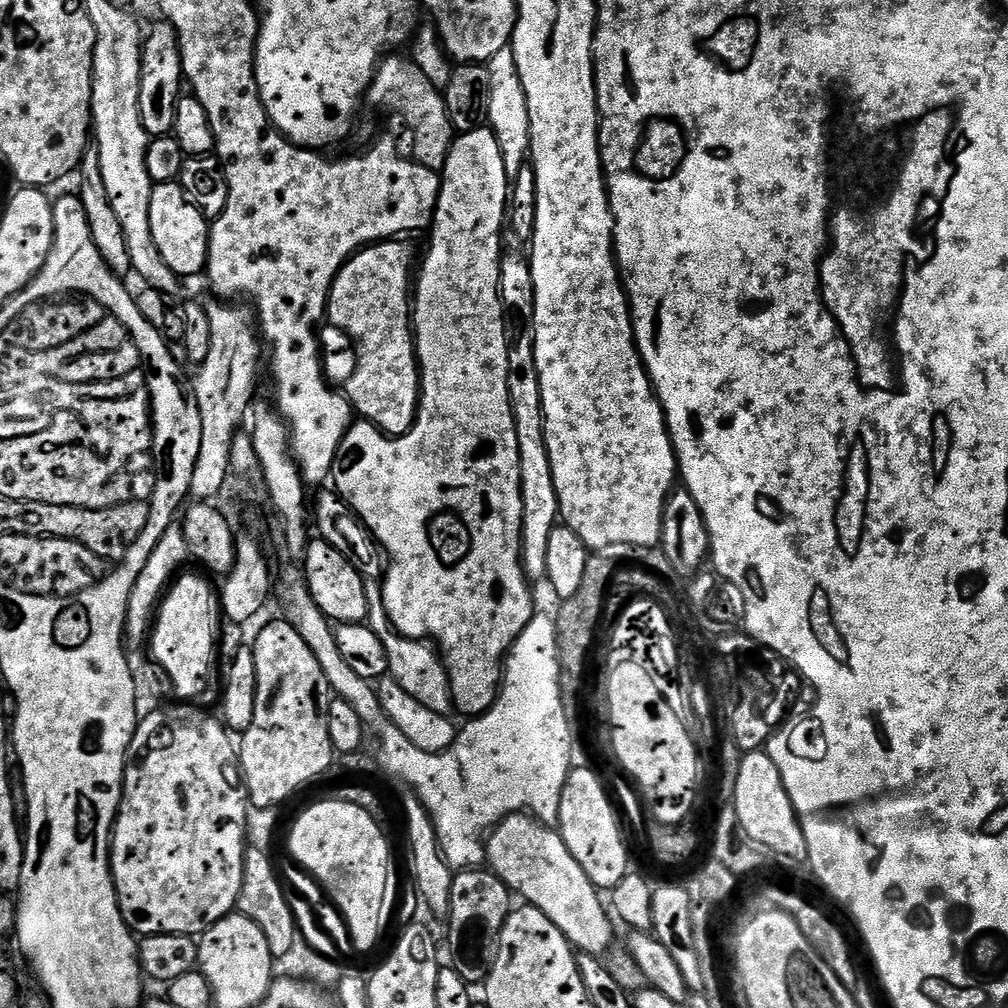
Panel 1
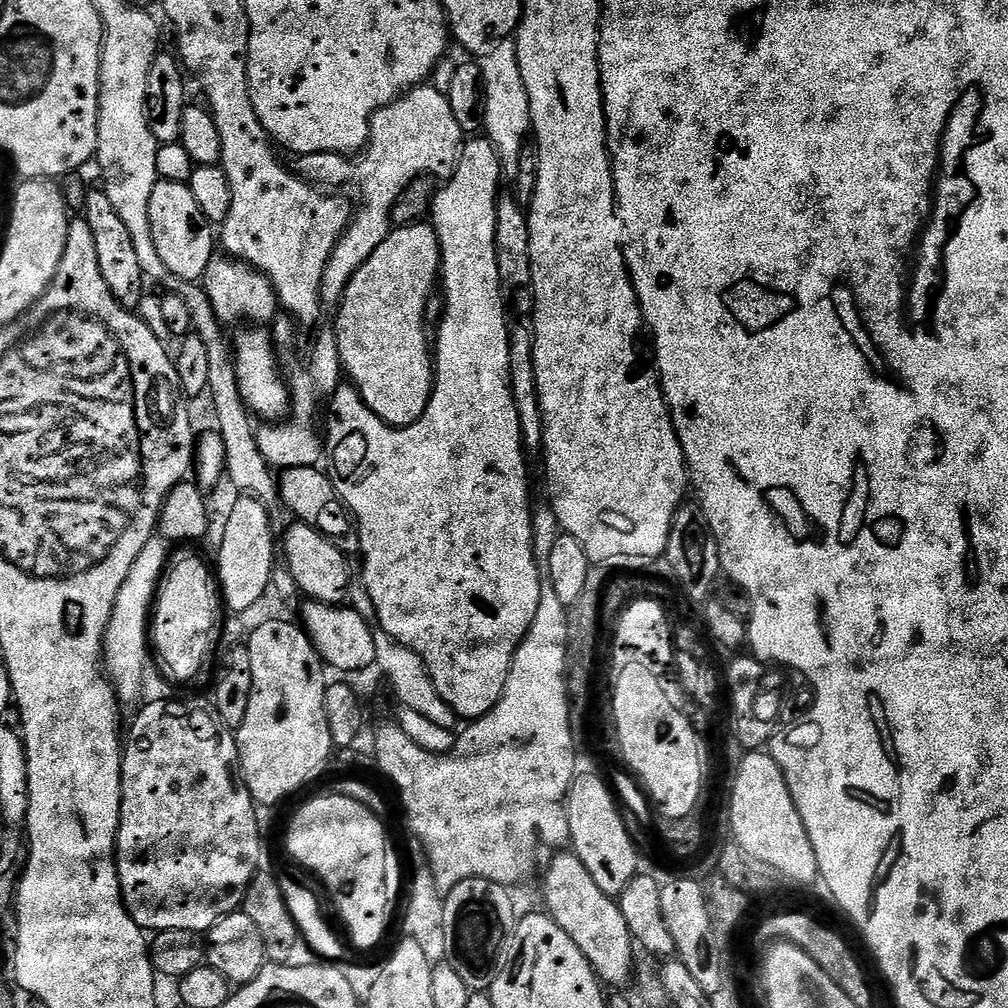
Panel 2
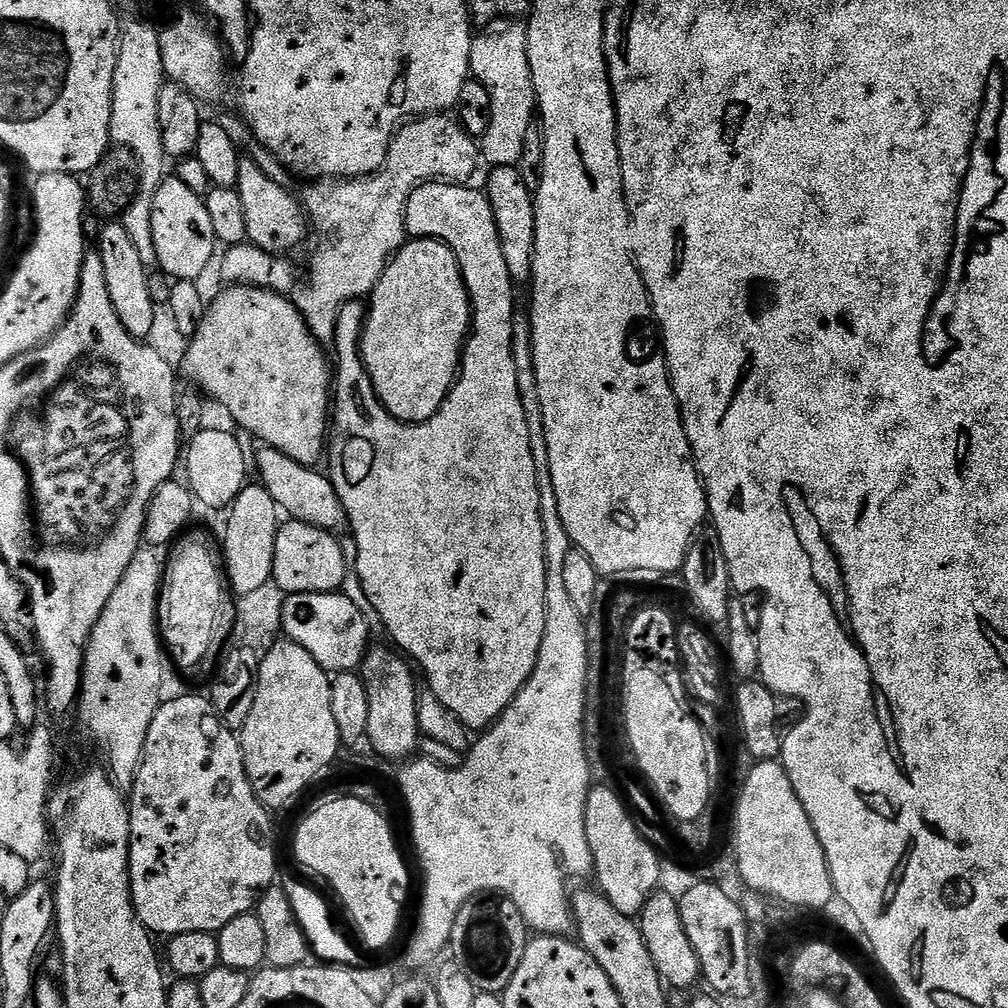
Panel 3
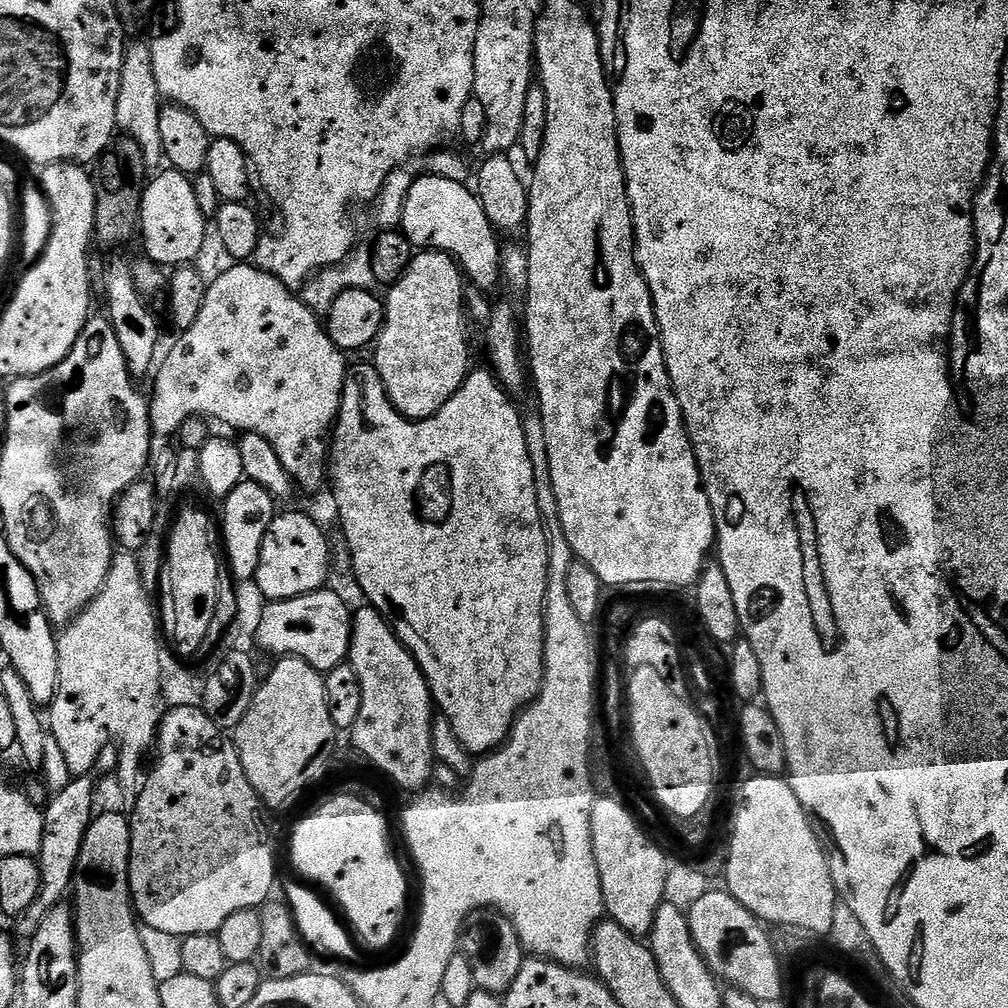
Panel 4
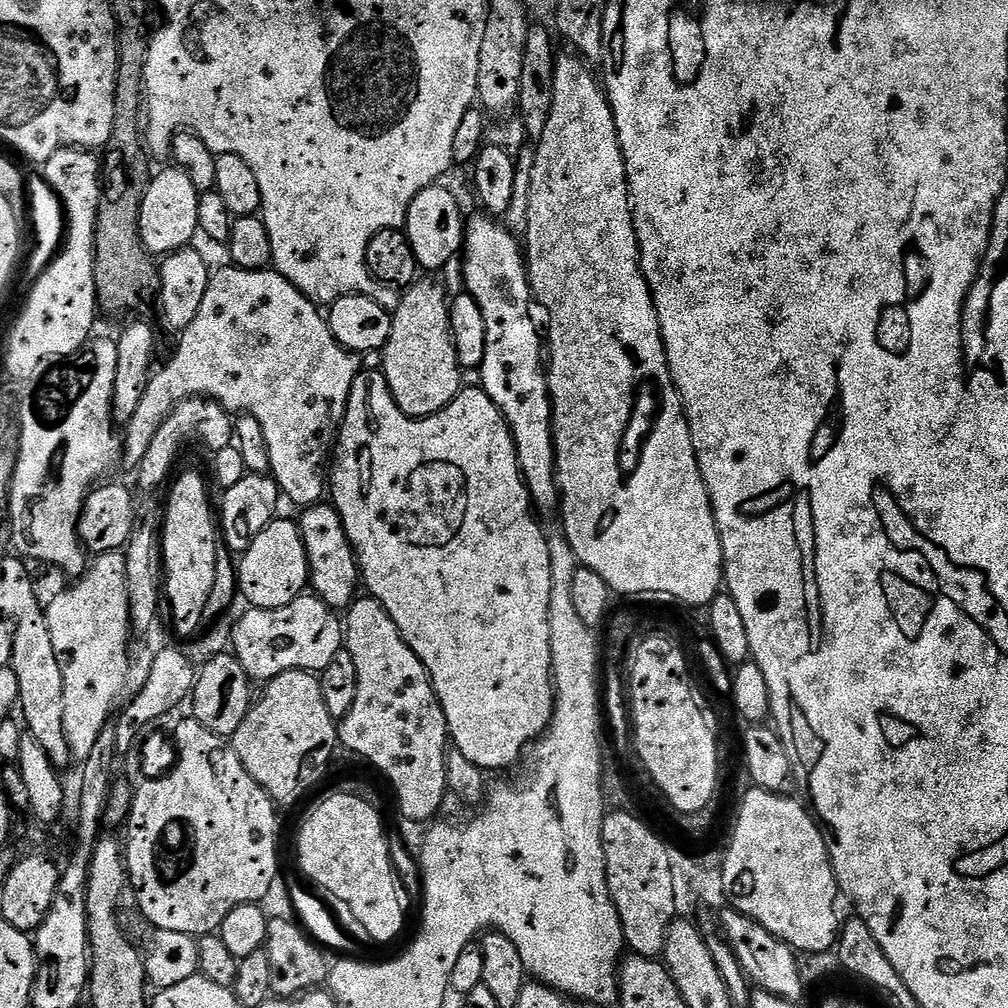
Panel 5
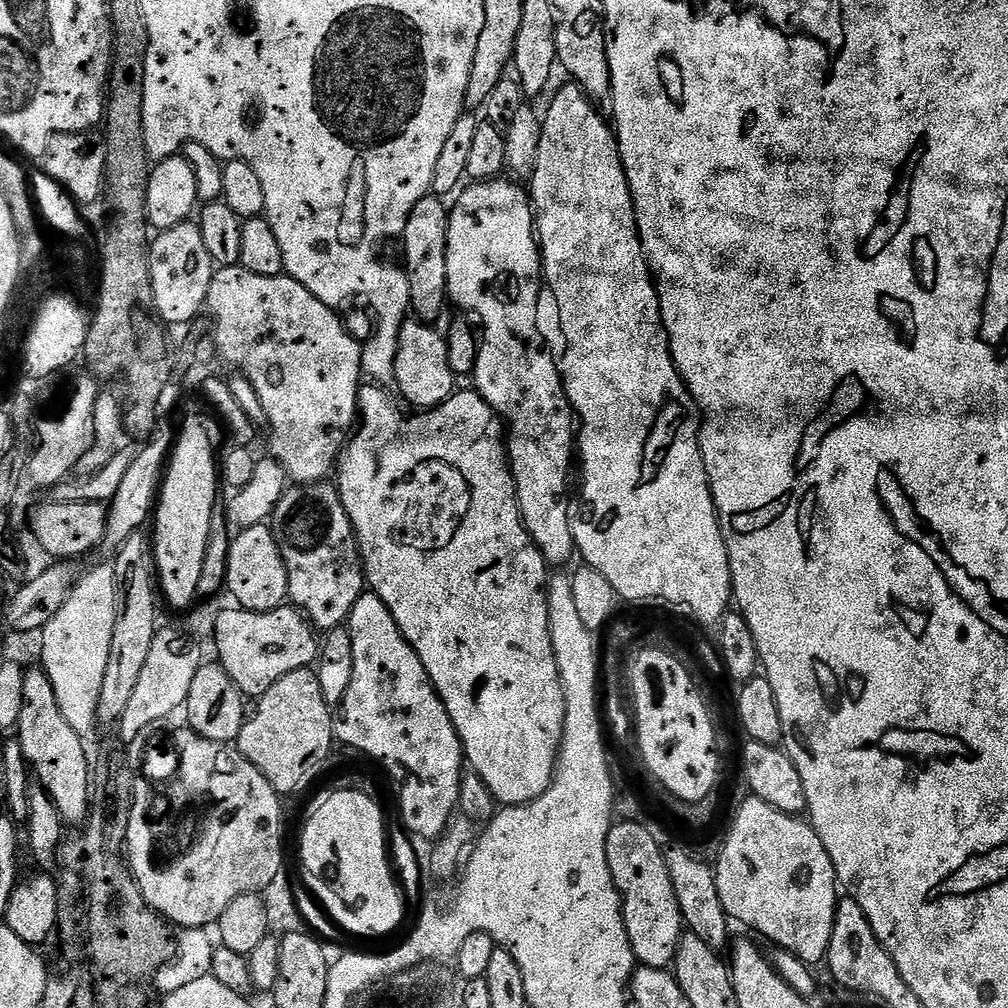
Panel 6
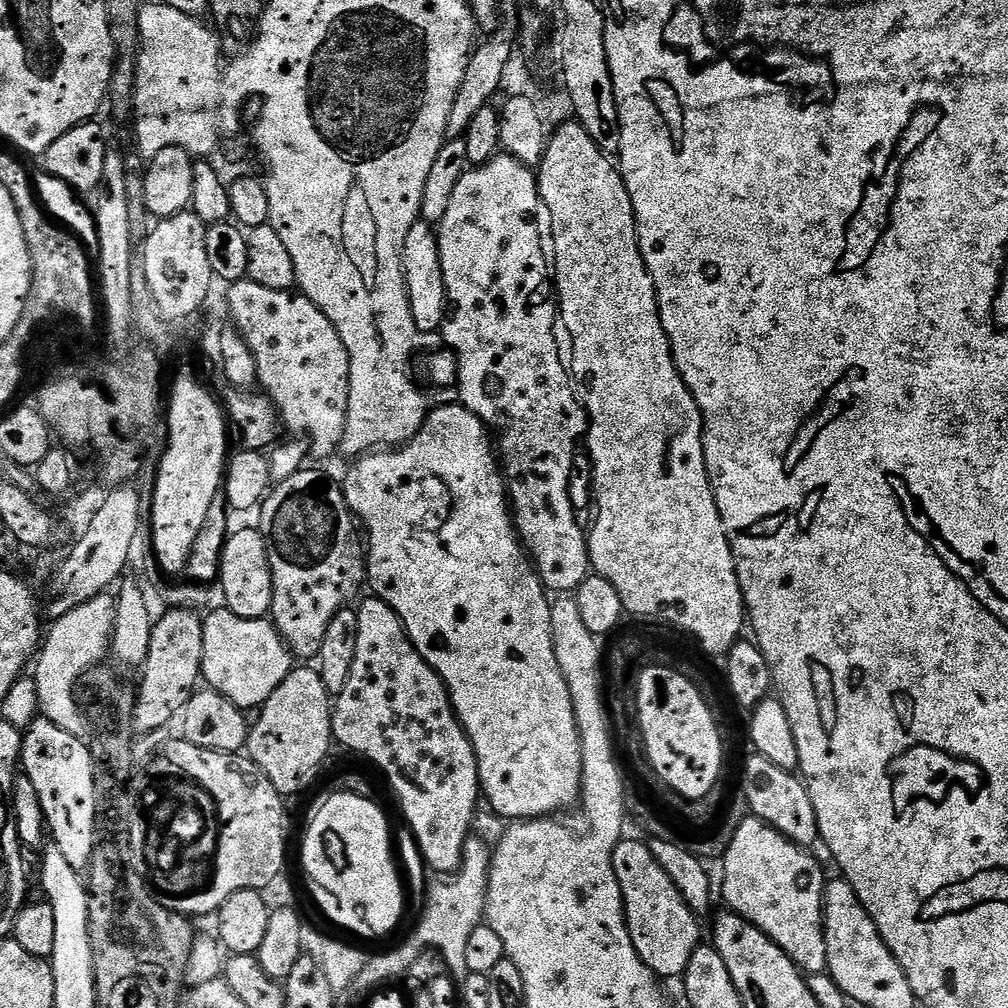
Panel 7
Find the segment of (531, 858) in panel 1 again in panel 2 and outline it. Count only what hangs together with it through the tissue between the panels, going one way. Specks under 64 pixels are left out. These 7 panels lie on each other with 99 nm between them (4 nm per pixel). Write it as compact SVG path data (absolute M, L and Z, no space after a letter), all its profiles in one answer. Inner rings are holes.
M575 854L567 855L554 857L544 872L547 915L558 926L562 926L562 930L566 930L570 938L574 938L578 950L586 954L597 977L605 985L613 984L613 989L623 989L623 984L627 980L629 983L634 976L634 941L626 926L626 918L622 918L619 903L613 897L607 896L598 886L598 882L594 882L594 878L590 878L590 870L582 866Z

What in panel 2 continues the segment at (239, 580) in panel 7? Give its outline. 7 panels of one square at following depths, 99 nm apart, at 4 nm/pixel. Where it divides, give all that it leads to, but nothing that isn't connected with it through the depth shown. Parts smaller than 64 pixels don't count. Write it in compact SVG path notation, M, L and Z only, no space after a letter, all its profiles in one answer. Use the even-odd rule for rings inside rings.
M293 523L293 528L282 536L282 560L290 570L294 582L309 601L318 604L343 605L348 600L348 587L354 583L354 576L348 573L348 560L340 553L339 543L309 524Z

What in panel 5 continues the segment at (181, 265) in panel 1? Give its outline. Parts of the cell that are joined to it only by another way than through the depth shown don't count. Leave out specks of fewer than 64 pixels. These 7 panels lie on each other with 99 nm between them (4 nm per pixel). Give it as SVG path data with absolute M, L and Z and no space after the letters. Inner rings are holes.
M169 166L165 172L151 177L148 189L142 198L142 214L140 215L140 237L144 249L153 257L163 258L169 252L177 252L179 248L189 247L198 236L198 202L200 193L196 191L194 182L186 178L180 168Z

